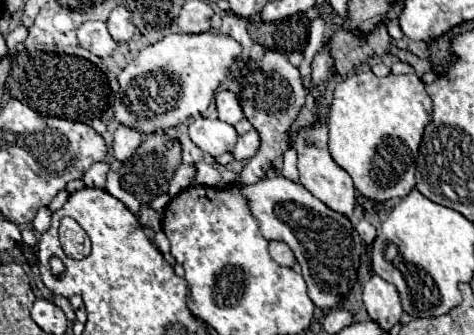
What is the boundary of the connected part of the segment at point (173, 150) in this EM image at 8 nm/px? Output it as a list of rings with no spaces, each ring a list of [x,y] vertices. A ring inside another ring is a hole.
[[[155,131],[145,137],[145,141],[127,161],[123,161],[119,169],[121,187],[129,191],[139,203],[149,203],[157,195],[167,193],[169,181],[173,179],[179,163],[181,163],[181,143],[175,137],[169,137],[165,131]]]

